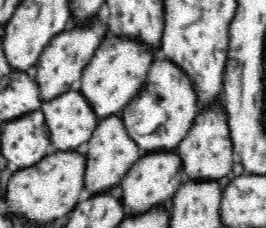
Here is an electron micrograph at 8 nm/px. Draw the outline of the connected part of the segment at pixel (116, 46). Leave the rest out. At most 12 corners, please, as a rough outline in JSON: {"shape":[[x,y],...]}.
{"shape":[[106,29],[77,90],[97,121],[140,95],[152,58]]}

